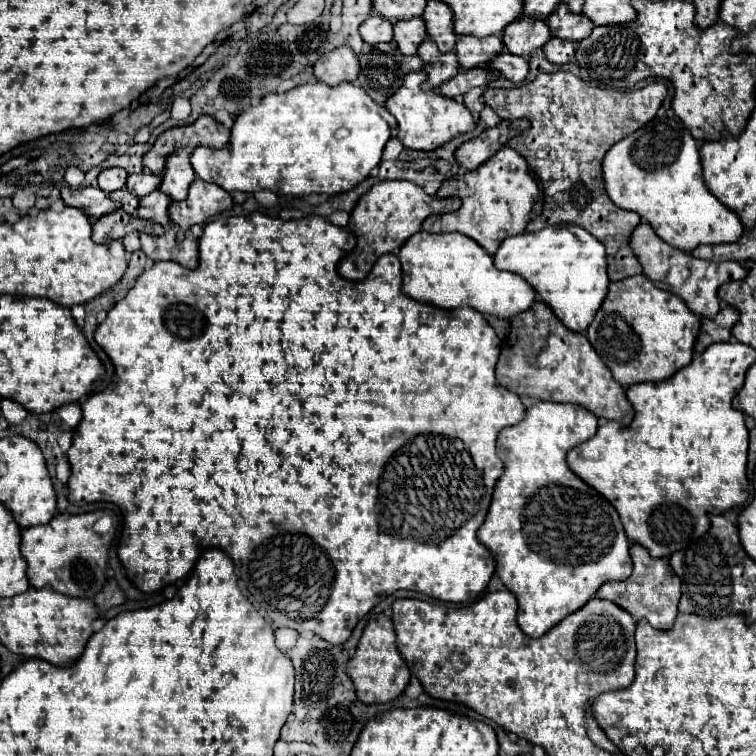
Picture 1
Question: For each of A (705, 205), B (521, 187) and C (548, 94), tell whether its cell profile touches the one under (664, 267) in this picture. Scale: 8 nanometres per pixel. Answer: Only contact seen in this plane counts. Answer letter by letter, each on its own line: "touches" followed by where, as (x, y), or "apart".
A: touches (664, 240)
B: apart
C: touches (633, 250)

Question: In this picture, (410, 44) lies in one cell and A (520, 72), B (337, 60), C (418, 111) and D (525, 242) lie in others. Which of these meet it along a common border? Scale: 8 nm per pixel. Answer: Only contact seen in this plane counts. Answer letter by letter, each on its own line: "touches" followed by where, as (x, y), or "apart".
A: apart
B: apart
C: apart
D: apart

